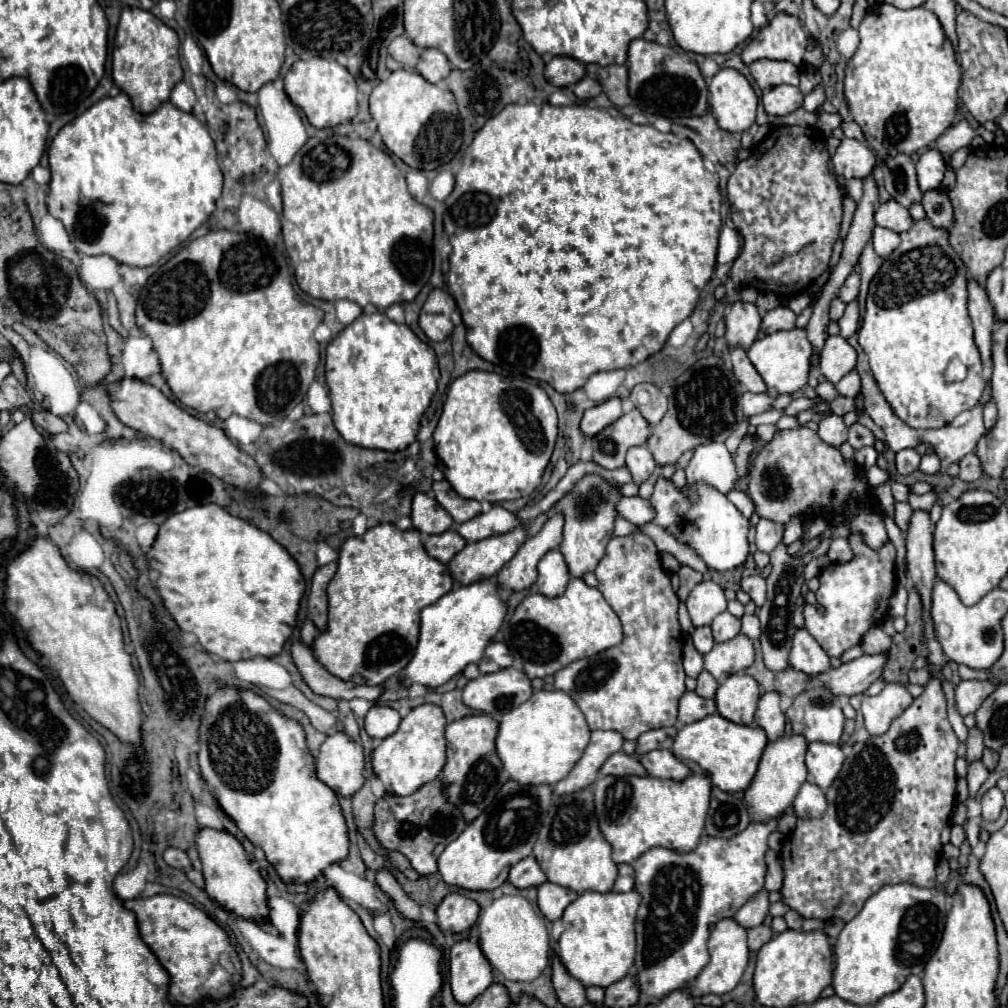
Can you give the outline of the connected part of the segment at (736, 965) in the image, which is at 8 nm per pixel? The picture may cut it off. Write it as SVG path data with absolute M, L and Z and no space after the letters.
M723 918L715 924L715 928L711 930L711 938L709 938L709 954L711 954L711 960L709 964L705 966L705 970L701 970L701 974L693 980L689 992L691 996L699 998L703 994L725 994L725 992L731 992L745 968L747 968L747 962L749 962L749 948L747 948L747 930L733 918Z

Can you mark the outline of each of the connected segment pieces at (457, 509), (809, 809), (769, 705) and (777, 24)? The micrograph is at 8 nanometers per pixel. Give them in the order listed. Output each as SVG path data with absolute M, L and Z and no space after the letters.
M441 480L441 482L433 482L433 494L437 498L437 502L453 516L453 520L457 524L461 522L467 522L469 518L477 516L481 512L481 504L477 500L467 500L467 498L461 498L451 486L447 480Z
M805 782L793 800L793 810L797 818L821 818L825 814L827 800L817 784Z
M765 692L759 698L757 712L755 712L755 724L761 726L769 740L783 736L785 732L785 712L781 710L781 696L779 692Z
M779 12L773 20L769 20L769 24L765 28L761 28L755 34L755 38L751 38L751 42L745 46L741 58L743 58L745 64L761 60L761 58L769 58L769 60L787 60L787 62L793 62L797 68L805 68L805 66L819 68L823 64L823 50L821 50L819 42L815 42L813 48L809 50L807 48L809 42L811 42L811 36L805 32L803 22L799 20L799 16L791 16L787 12Z

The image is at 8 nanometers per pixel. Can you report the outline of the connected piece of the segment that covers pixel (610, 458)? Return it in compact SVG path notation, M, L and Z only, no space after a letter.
M637 408L623 414L617 422L603 428L591 438L593 462L601 468L615 470L625 466L625 454L631 446L641 446L651 434L649 422Z

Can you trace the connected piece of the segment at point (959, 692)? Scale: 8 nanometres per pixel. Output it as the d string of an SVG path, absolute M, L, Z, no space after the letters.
M963 680L955 686L955 700L957 700L957 708L961 712L961 716L973 714L977 712L977 706L981 706L981 702L993 694L993 690L997 688L995 682L989 680Z

